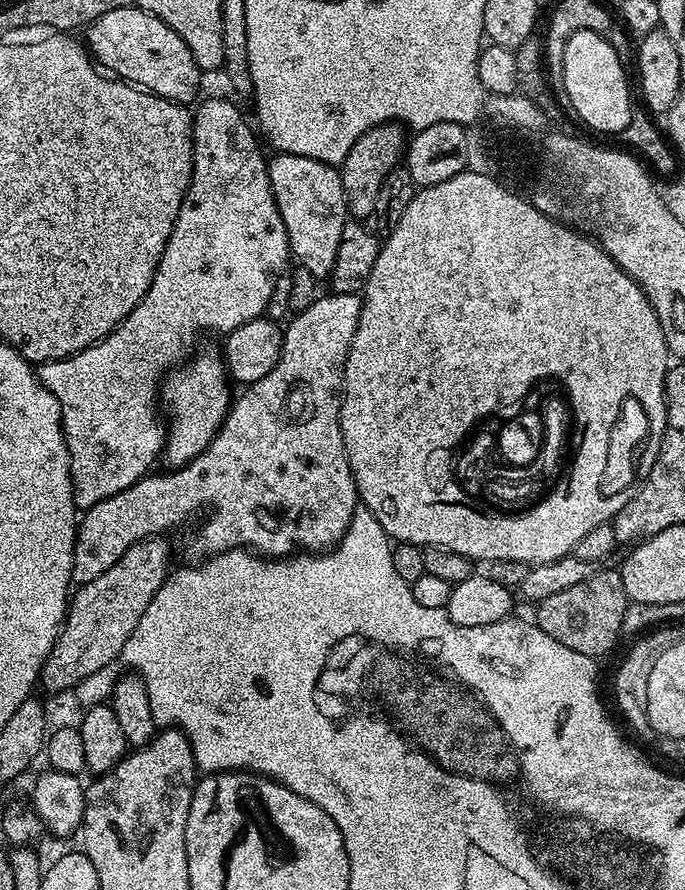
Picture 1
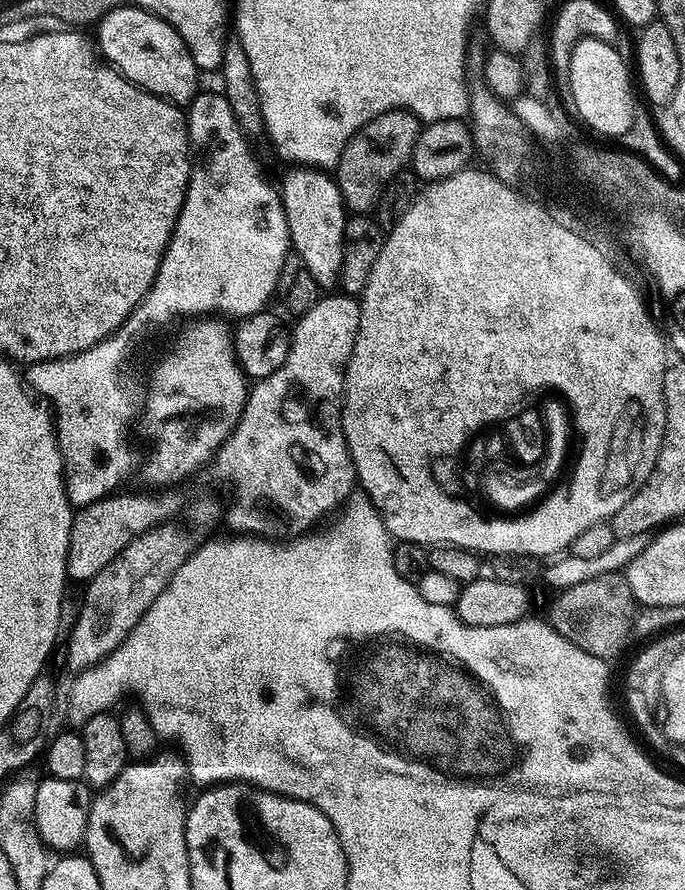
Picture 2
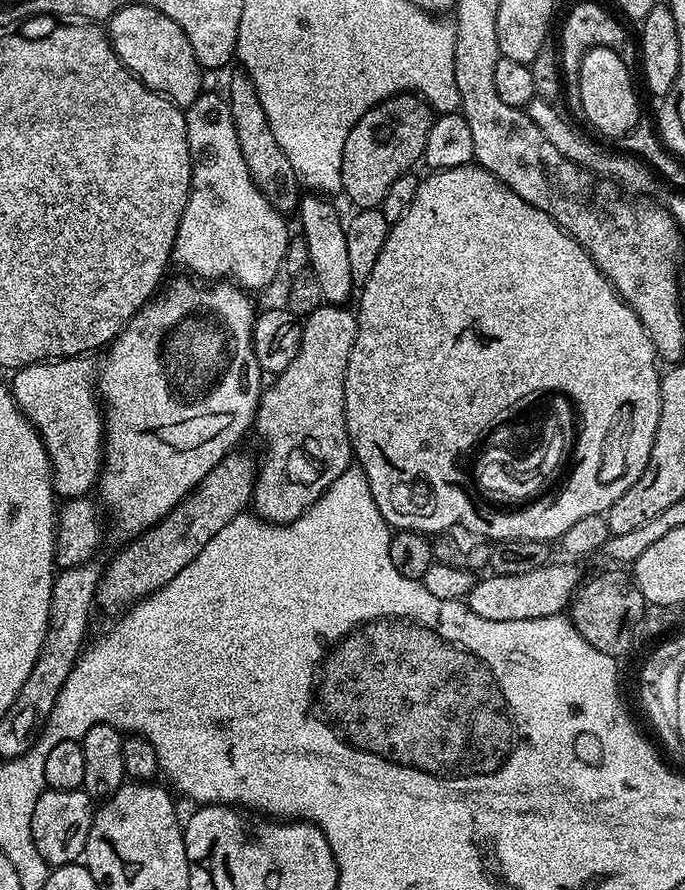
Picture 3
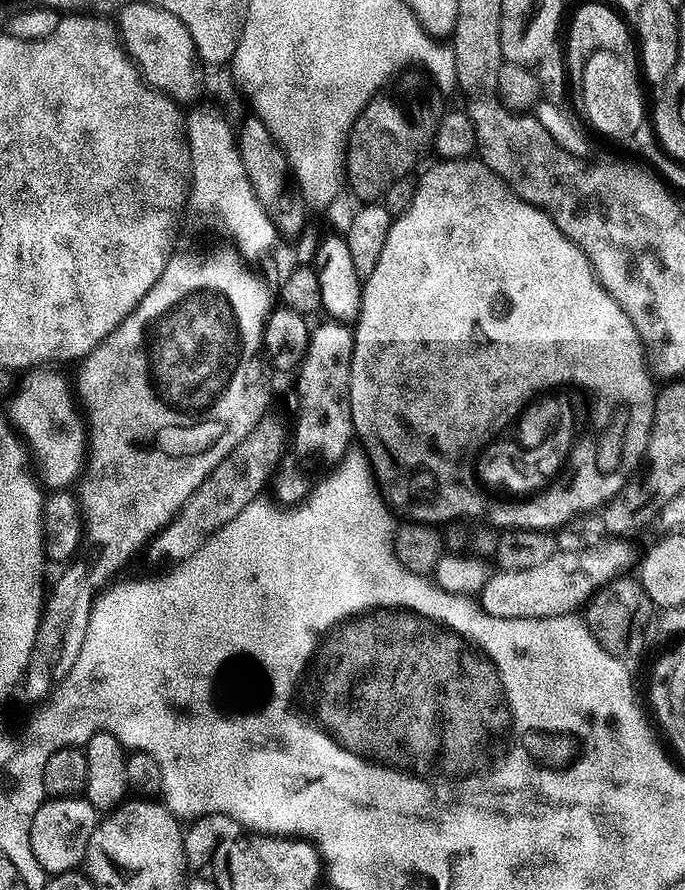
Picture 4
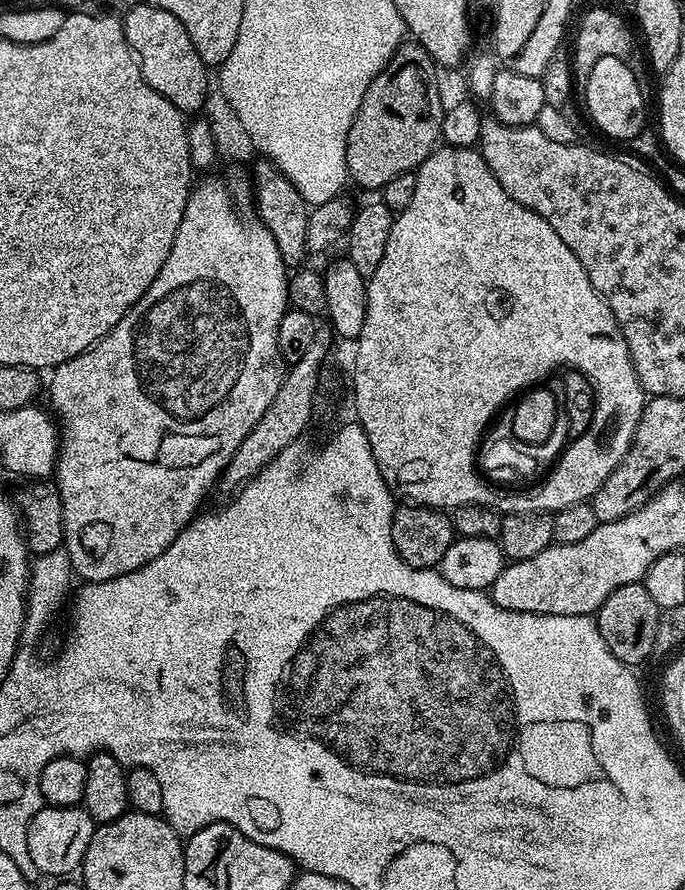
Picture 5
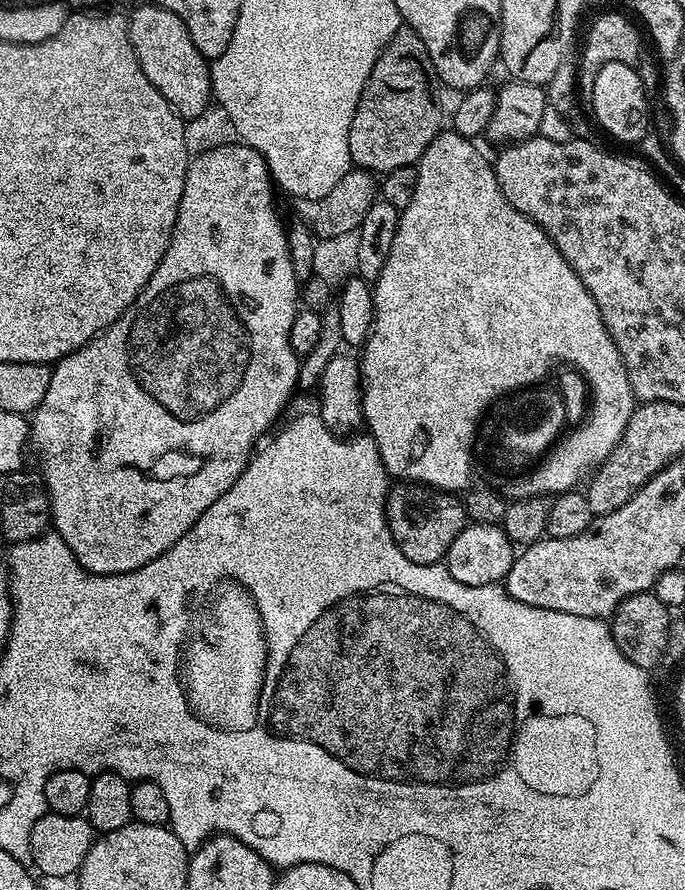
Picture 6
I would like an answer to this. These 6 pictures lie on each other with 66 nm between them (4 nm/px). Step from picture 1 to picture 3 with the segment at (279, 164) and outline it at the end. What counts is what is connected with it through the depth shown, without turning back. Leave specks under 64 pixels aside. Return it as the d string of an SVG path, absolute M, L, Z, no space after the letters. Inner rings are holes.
M308 194L300 201L298 209L298 217L300 216L300 228L302 237L306 242L309 250L309 265L310 271L314 274L314 278L318 278L318 286L322 286L322 294L325 301L332 306L344 306L349 302L348 299L353 299L354 296L354 281L350 274L350 258L346 254L346 238L344 237L344 224L342 223L342 216L336 213L336 208L331 204L331 199L325 198L320 194Z

